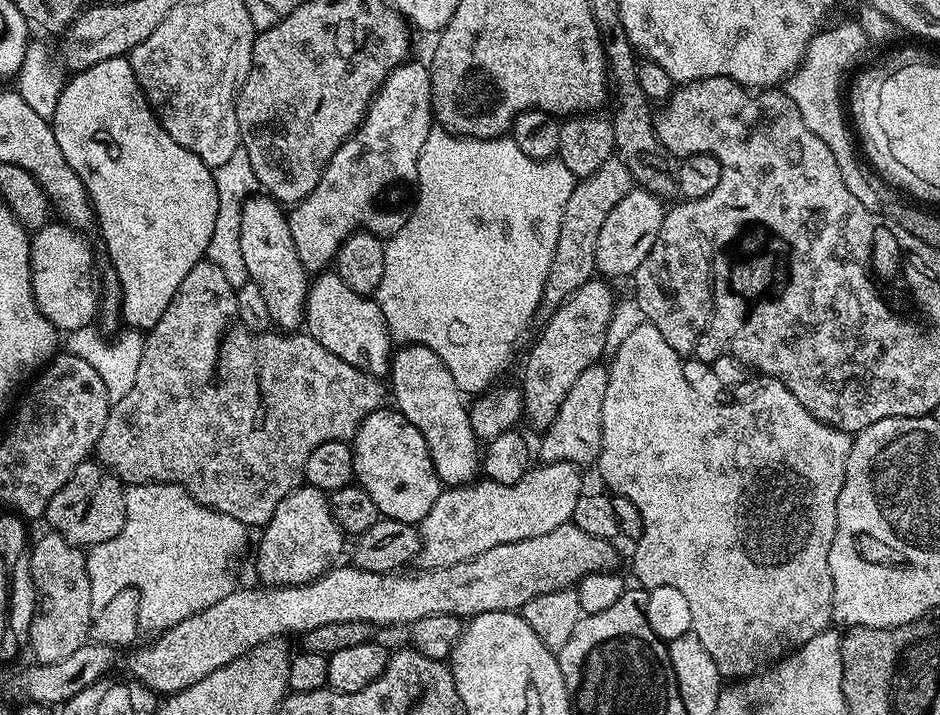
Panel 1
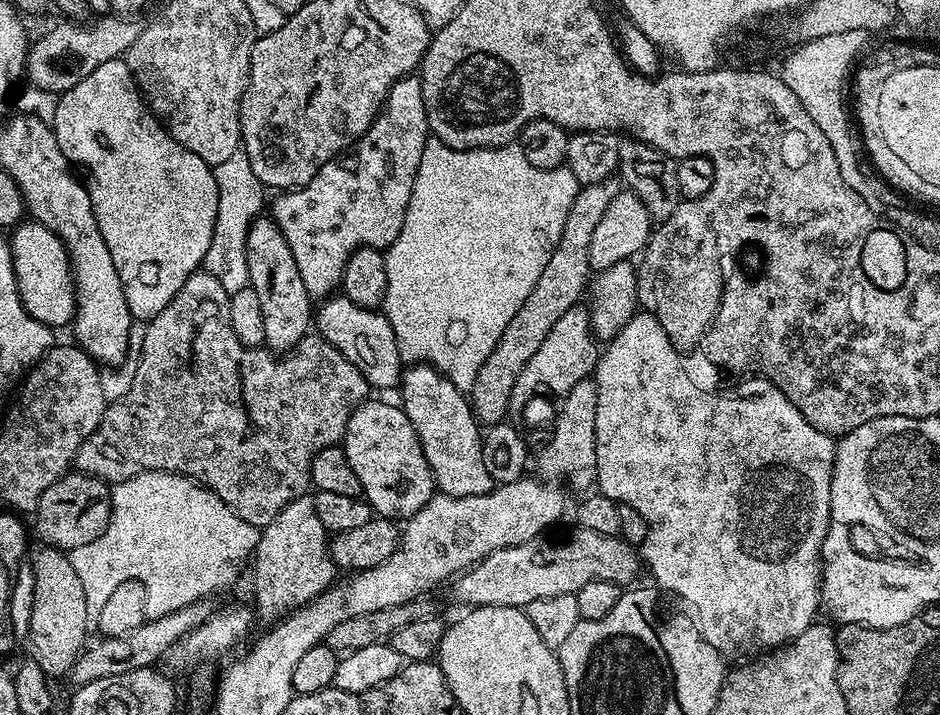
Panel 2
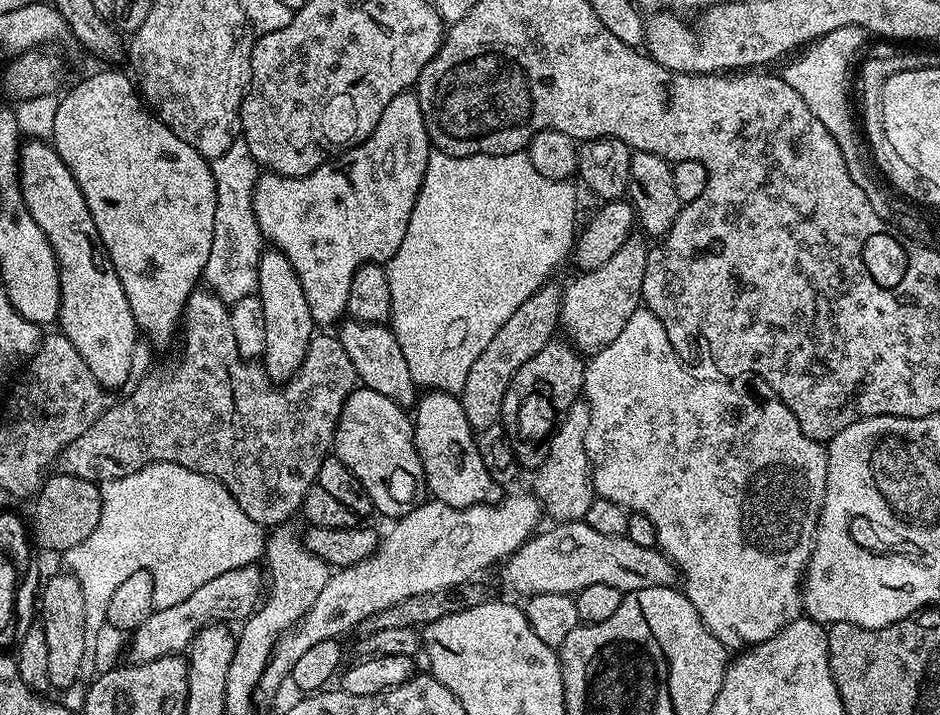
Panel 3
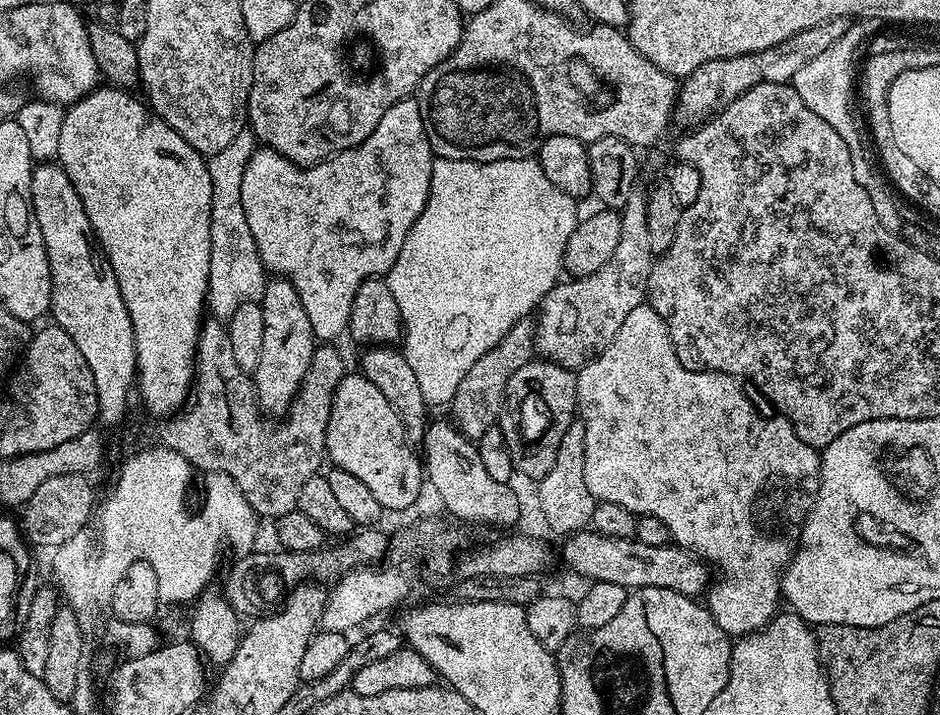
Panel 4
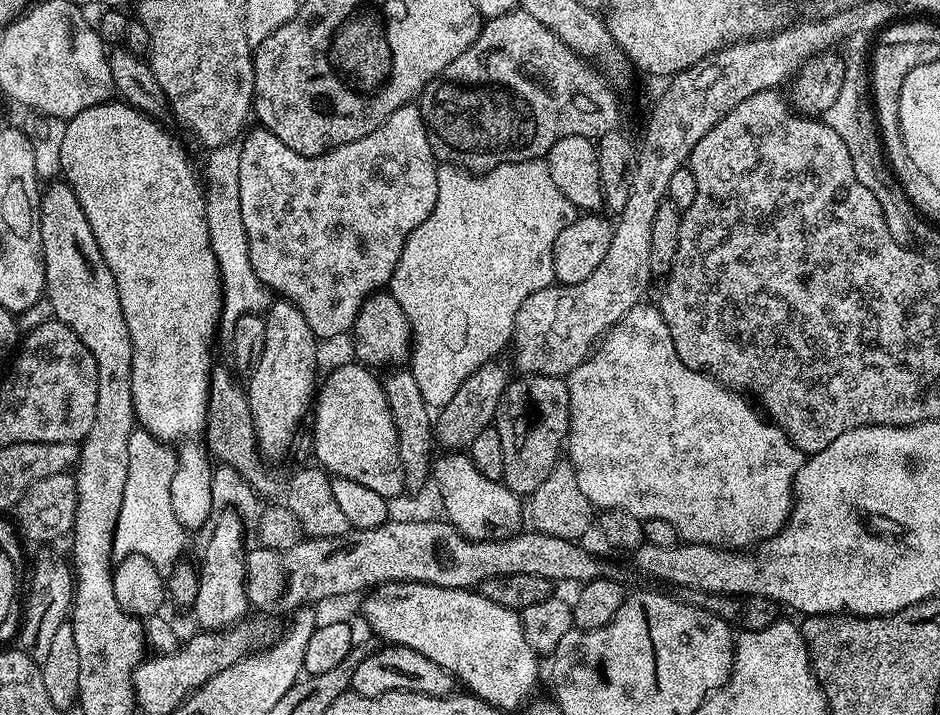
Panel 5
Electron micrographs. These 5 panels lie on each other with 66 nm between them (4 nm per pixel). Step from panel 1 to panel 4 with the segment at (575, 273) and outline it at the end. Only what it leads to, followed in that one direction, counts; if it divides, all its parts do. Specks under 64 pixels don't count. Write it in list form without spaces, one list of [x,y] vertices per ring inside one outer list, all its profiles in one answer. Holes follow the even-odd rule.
[[[531,319],[519,320],[503,338],[494,345],[470,370],[466,373],[466,378],[458,382],[458,390],[454,390],[454,398],[450,405],[451,423],[455,424],[459,432],[468,440],[478,442],[486,430],[497,427],[500,419],[500,408],[504,405],[504,395],[506,394],[506,382],[510,382],[510,374],[522,366],[526,366],[528,361],[533,359],[536,351],[536,326]]]

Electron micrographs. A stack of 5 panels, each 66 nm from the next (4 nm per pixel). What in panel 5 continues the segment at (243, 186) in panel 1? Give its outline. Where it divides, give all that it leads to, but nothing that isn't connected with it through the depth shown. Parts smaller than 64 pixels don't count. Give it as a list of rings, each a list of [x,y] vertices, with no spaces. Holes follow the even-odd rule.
[[[235,140],[222,146],[209,149],[206,158],[205,206],[207,229],[210,230],[211,249],[218,262],[220,287],[223,290],[223,306],[220,309],[220,325],[217,328],[218,344],[224,351],[233,348],[234,332],[232,328],[242,314],[267,311],[271,303],[269,289],[254,272],[250,263],[249,239],[241,216],[241,194],[238,179],[241,170],[241,144]]]

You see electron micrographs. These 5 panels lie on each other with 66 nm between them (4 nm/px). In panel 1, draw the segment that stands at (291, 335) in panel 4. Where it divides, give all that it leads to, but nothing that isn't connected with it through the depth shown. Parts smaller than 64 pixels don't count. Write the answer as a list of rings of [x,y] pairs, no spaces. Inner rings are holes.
[[[264,194],[253,195],[244,201],[241,244],[248,279],[262,290],[273,325],[285,333],[295,333],[304,322],[304,300],[308,296],[310,274],[302,266],[298,250],[294,250],[294,238],[290,234],[285,209]]]

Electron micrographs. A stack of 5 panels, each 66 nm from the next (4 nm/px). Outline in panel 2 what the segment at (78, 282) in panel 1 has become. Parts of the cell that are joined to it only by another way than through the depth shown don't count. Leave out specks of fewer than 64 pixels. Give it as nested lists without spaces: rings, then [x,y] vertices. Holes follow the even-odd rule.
[[[21,222],[11,229],[10,243],[12,245],[14,274],[18,282],[18,294],[22,298],[22,306],[34,319],[45,324],[47,328],[67,329],[76,314],[76,284],[72,280],[72,263],[62,238],[58,238],[58,234],[54,234],[54,230],[46,230],[46,226],[41,224]]]

